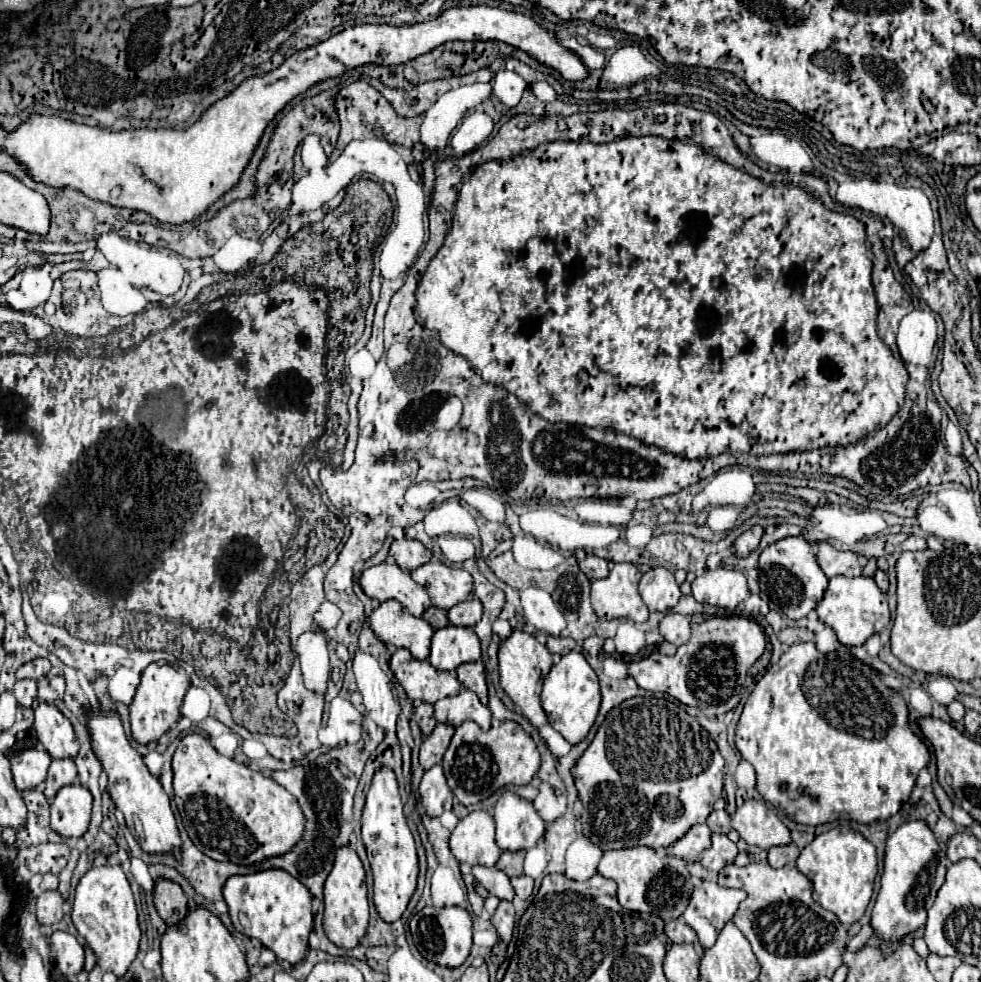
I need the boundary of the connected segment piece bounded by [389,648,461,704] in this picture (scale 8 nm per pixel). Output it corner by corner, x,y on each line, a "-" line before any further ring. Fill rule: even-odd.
399,648
391,656
389,668
411,702
435,704
439,698
455,696
461,692
461,682
457,680
455,672
435,670
427,660
413,658
405,648

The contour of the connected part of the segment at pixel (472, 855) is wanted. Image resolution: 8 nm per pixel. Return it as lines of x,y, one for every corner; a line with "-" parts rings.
479,810
459,820
449,838
449,850
459,864
479,864
487,868
495,866
501,850
495,842
493,818
485,810

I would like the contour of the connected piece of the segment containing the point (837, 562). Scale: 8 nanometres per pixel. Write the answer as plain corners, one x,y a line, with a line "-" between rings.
819,542
817,560
819,560
821,570
827,574
827,578
833,578
839,574
853,578
853,576
861,576
861,572
863,572
857,554
837,550
829,542

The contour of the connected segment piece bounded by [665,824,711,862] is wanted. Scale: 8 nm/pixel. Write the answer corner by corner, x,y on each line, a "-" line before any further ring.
707,824
693,826
681,840
677,840
673,846
669,846
665,852
667,856
677,856
685,862
697,862
699,854
711,846
711,832

